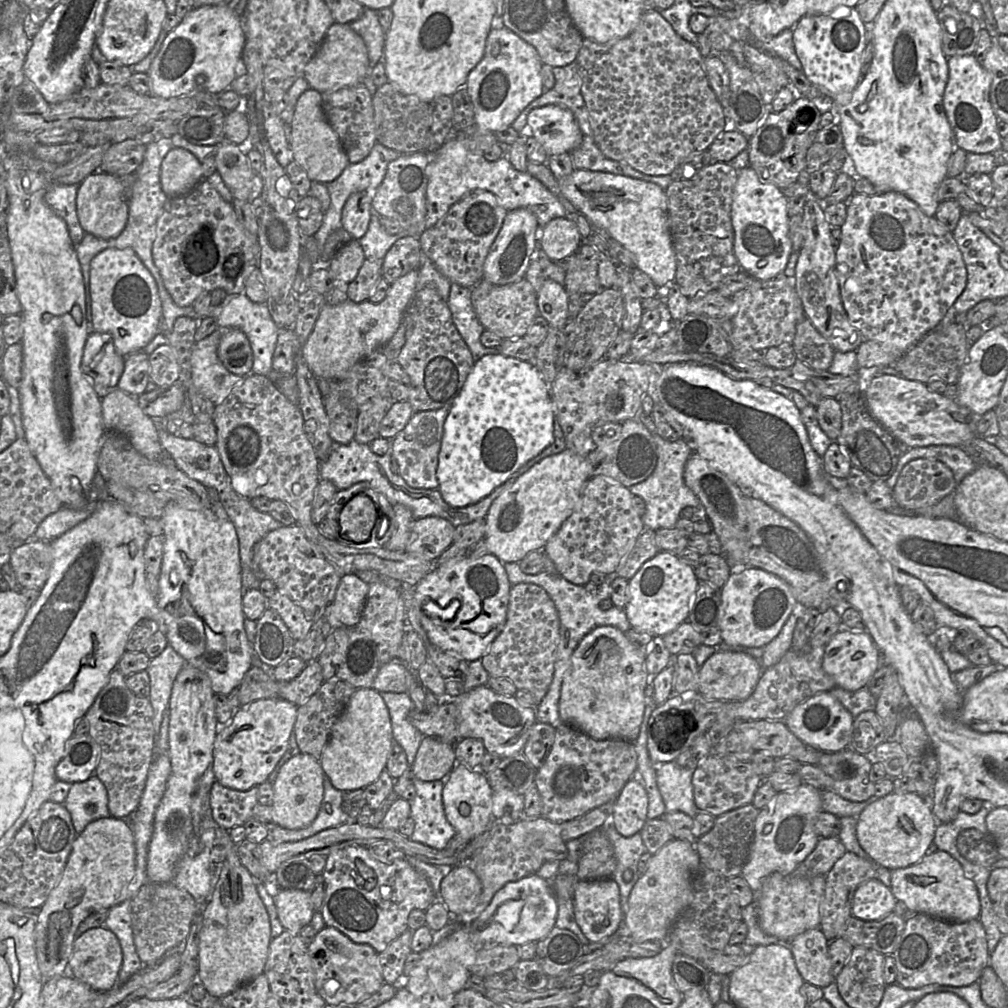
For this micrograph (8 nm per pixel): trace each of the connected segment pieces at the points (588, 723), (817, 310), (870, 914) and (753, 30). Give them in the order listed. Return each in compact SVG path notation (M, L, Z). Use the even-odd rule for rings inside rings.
M601 626L589 632L579 643L566 671L559 702L559 716L570 725L596 740L621 739L634 742L640 733L645 711L645 688L648 673L645 656L636 649L625 634L616 627Z
M810 190L806 195L802 213L805 235L796 264L795 287L805 317L835 351L856 351L865 339L860 330L849 320L841 300L839 282L835 273L836 248L832 244L831 225L826 221L823 210L823 203L818 201Z
M873 878L860 884L852 901L852 916L864 921L886 918L893 913L897 899L891 888Z
M750 4L742 7L742 14L733 20L736 20L740 26L749 30L750 39L747 43L753 43L757 48L771 55L776 55L786 60L795 69L803 71L793 43L793 27L787 28L777 35L769 35L764 32L759 24L751 22Z

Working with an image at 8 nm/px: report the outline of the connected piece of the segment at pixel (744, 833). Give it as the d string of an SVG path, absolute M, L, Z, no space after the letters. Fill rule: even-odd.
M747 804L716 817L711 830L696 842L701 864L719 872L725 878L740 876L750 853L754 839L754 824L759 811L752 804Z

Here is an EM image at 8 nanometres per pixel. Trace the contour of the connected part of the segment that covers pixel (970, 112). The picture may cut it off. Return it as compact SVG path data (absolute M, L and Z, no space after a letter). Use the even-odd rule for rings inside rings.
M973 54L948 57L947 64L948 81L943 94L943 108L952 130L954 146L975 154L1001 150L998 118L990 103L990 73Z

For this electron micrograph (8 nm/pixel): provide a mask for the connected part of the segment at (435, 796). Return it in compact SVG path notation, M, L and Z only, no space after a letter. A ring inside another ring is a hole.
M413 780L415 796L410 801L411 817L415 822L410 838L437 850L446 849L452 837L457 833L448 821L443 805L442 780Z

